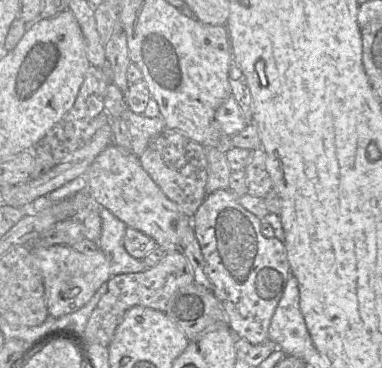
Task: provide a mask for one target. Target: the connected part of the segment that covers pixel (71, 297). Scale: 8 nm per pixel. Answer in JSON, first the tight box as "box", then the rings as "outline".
{"box":[31,245,112,318],"outline":[[[65,245],[31,248],[31,250],[40,259],[50,317],[59,318],[81,309],[112,277],[109,258],[101,250],[93,254],[83,254]]]}

